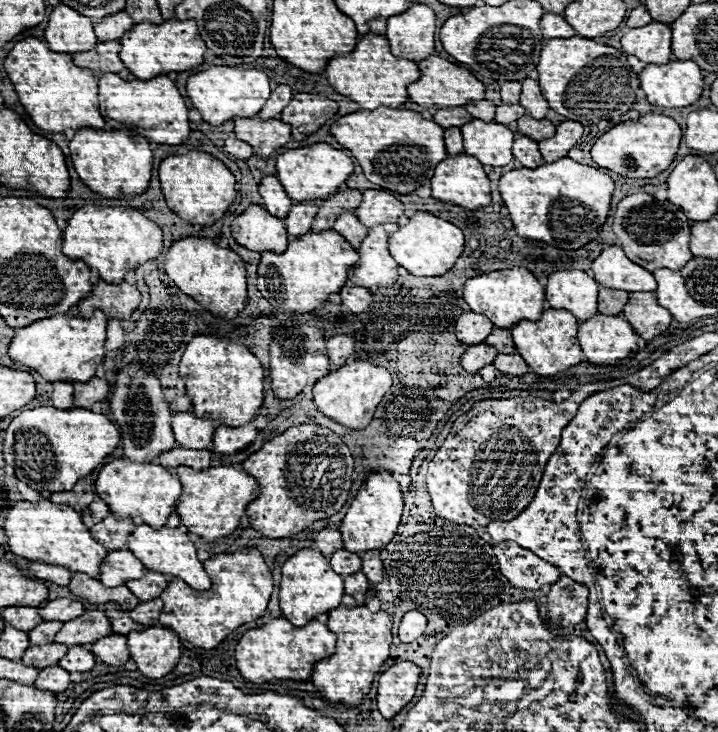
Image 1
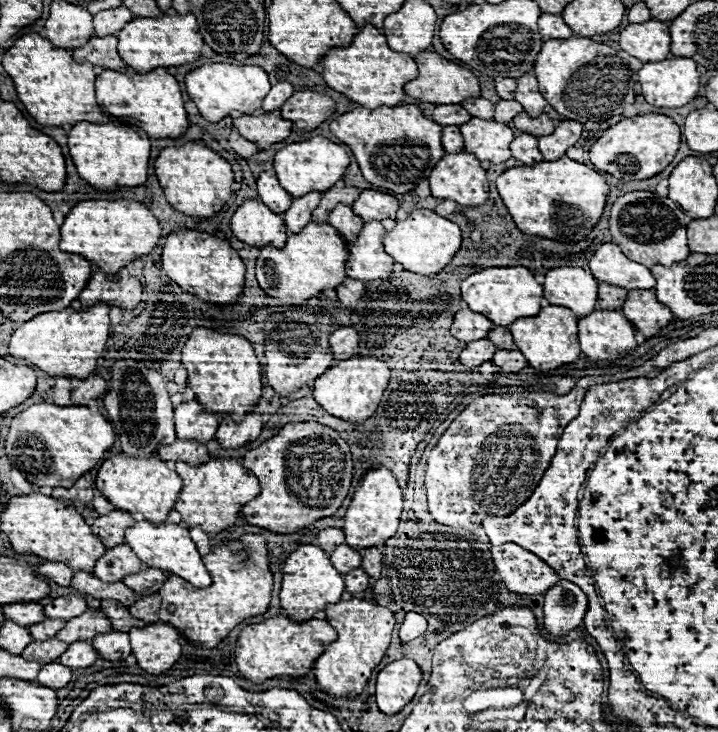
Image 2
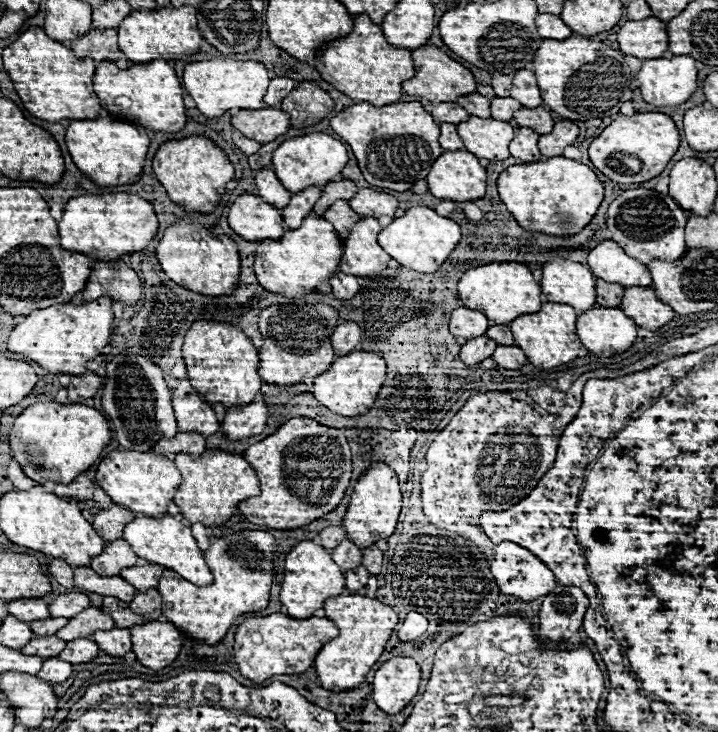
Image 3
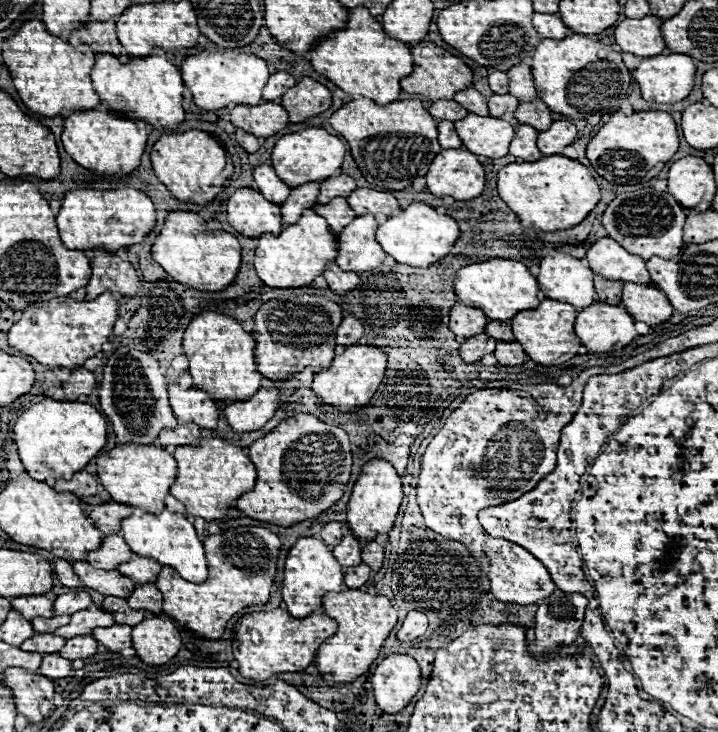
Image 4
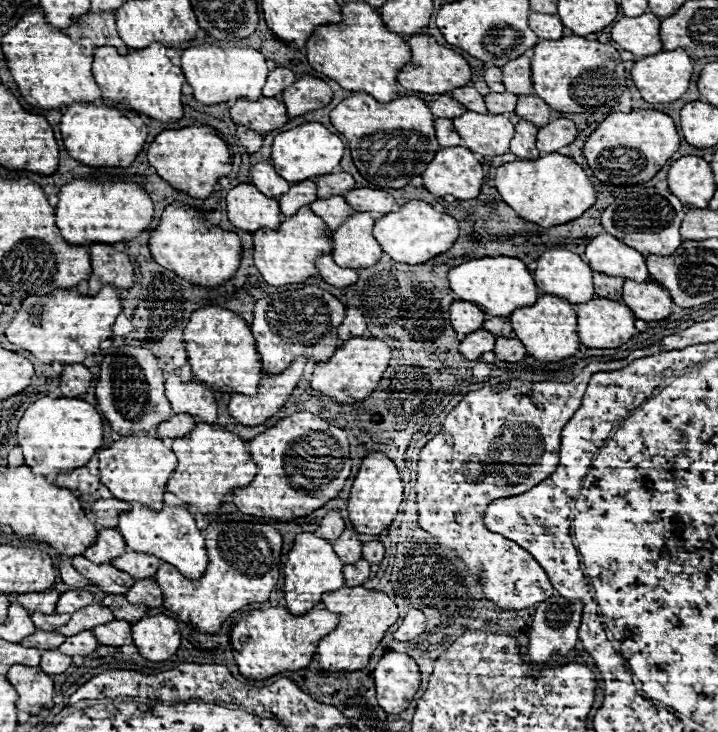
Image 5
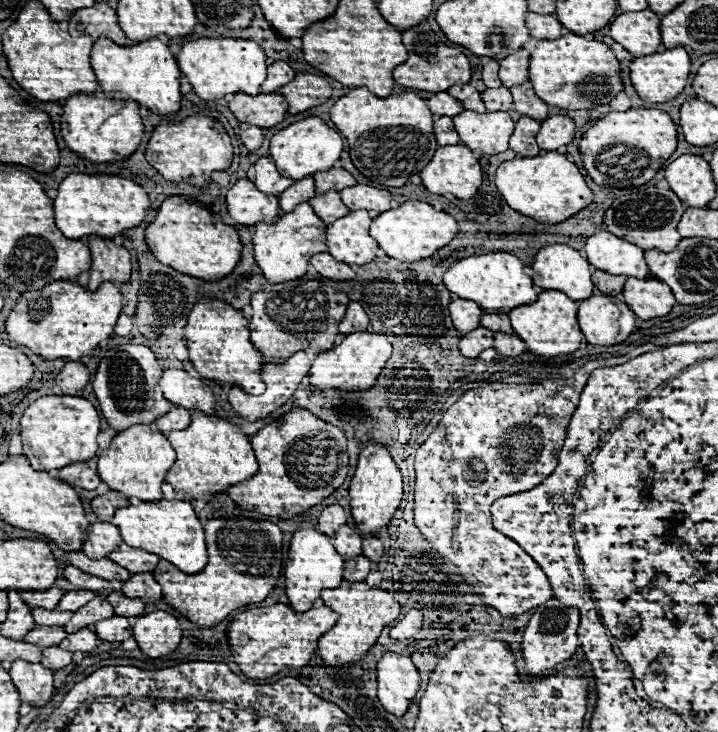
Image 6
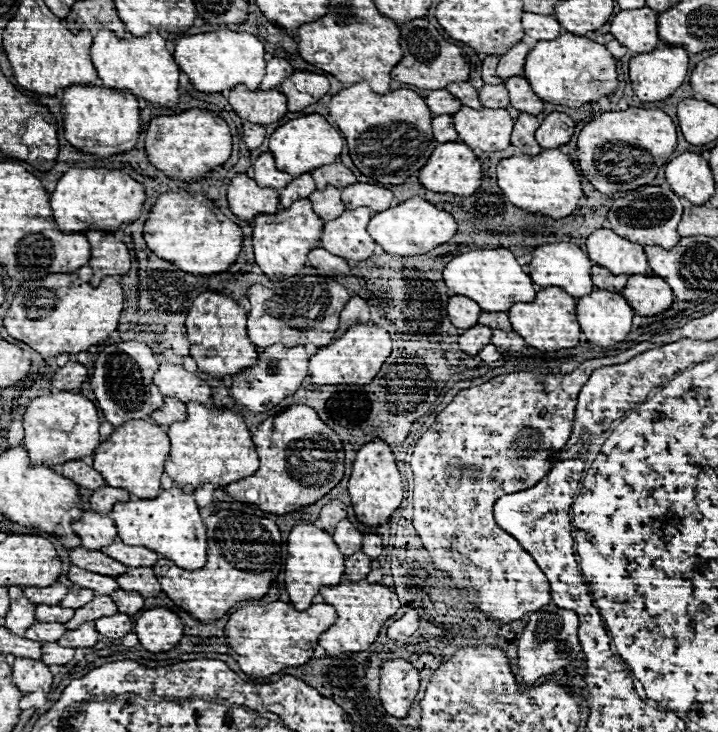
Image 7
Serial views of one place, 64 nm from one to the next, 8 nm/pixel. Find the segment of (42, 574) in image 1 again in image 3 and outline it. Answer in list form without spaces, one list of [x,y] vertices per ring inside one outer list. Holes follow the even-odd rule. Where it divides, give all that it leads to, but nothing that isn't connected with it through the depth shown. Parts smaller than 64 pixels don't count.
[[[52,558],[50,564],[48,564],[48,568],[46,568],[46,572],[48,572],[58,584],[62,584],[62,586],[66,586],[66,588],[74,588],[74,574],[72,574],[72,568],[70,568],[64,560]]]

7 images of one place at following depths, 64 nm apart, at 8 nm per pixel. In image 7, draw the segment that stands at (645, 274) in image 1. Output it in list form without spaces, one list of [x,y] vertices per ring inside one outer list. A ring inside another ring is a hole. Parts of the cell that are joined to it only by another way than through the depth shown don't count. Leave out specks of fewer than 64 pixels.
[[[608,228],[594,230],[586,240],[586,250],[594,264],[600,264],[614,274],[646,274],[648,262],[644,248]]]

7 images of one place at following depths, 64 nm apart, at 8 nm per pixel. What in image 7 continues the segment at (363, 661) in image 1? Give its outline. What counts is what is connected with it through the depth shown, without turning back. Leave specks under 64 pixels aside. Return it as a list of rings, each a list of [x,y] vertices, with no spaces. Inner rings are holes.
[[[344,578],[336,586],[322,586],[320,594],[324,596],[324,602],[332,604],[338,612],[338,620],[326,632],[320,634],[320,646],[326,650],[328,656],[342,656],[366,650],[376,640],[380,626],[384,626],[384,622],[400,608],[398,596],[392,588],[384,584],[370,584],[366,578],[358,582]]]

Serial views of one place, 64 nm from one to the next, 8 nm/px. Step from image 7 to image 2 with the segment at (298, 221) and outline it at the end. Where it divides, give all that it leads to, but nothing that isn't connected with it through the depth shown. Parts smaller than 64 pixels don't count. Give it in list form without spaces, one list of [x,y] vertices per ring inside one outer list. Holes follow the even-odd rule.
[[[308,222],[298,234],[288,234],[284,248],[264,246],[256,260],[256,278],[260,288],[284,304],[298,306],[308,298],[318,296],[324,288],[334,288],[346,278],[344,264],[348,260],[348,246],[344,238],[330,224]]]

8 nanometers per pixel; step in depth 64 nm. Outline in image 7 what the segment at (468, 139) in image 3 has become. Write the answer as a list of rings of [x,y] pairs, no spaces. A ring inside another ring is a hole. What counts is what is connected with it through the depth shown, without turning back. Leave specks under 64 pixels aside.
[[[462,106],[454,116],[454,128],[460,140],[472,150],[498,152],[510,146],[510,134],[514,120],[504,108],[482,108],[472,110]]]

